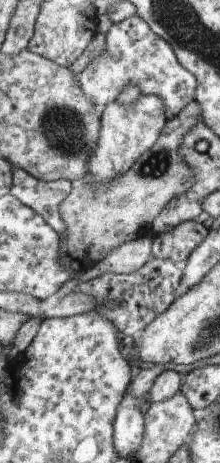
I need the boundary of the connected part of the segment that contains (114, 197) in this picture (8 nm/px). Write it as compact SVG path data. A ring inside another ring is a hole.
M192 101L191 104L185 106L183 112L176 115L176 118L168 120L168 125L165 126L164 133L161 134L157 145L153 146L150 151L141 154L131 170L127 170L125 174L121 174L115 180L109 180L105 184L80 182L75 185L69 197L59 204L59 214L67 226L67 230L63 234L59 234L62 245L61 264L69 272L81 273L92 268L99 261L105 260L113 252L113 248L147 236L153 230L153 223L160 217L161 212L175 198L181 197L187 190L191 190L195 186L195 172L181 156L180 147L181 142L184 142L185 134L189 134L189 130L193 130L202 121L204 118L200 106L196 101Z

